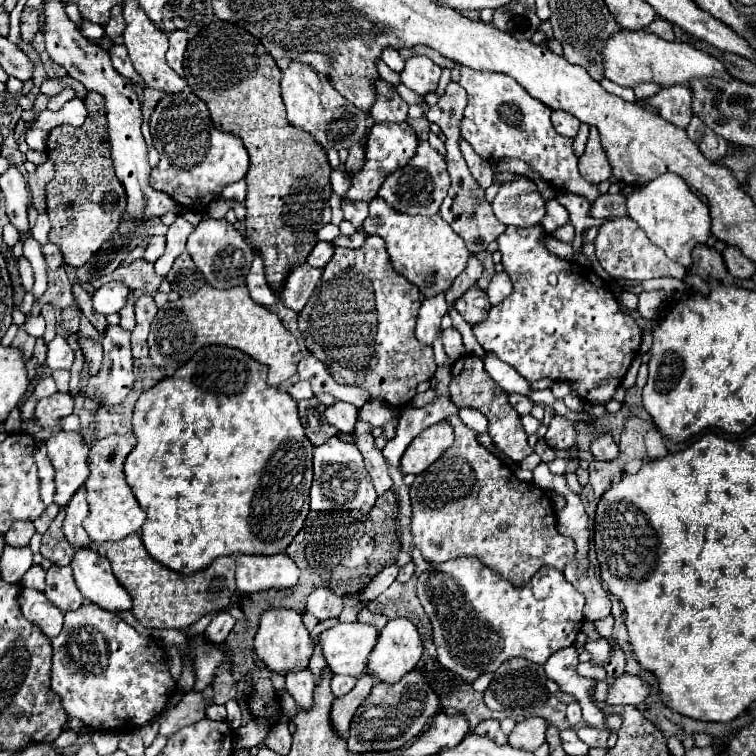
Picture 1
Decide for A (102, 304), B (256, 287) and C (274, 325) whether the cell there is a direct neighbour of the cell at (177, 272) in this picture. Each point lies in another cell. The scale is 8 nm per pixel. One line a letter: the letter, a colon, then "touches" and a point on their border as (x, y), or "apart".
A: apart
B: apart
C: touches (194, 292)

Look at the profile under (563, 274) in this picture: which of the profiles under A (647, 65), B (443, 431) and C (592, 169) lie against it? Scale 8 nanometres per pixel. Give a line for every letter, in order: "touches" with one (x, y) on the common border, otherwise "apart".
A: apart
B: apart
C: apart

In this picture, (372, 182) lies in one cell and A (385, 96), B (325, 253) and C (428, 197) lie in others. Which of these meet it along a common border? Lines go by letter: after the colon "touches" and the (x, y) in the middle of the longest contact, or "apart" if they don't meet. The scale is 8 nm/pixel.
A: touches (388, 121)
B: apart
C: touches (397, 169)

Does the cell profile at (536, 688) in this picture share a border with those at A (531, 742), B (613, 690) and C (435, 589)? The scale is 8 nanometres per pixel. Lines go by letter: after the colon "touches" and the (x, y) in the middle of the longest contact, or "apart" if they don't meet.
A: touches (527, 716)
B: apart
C: touches (521, 658)

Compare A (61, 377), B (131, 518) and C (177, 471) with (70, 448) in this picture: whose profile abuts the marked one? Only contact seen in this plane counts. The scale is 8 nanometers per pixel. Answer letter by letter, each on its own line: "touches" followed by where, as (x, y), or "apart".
A: apart
B: touches (87, 466)
C: apart

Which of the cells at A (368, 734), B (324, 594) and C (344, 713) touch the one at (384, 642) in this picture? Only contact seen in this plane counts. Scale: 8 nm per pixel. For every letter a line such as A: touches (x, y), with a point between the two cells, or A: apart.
A: touches (395, 681)
B: apart
C: touches (371, 675)

